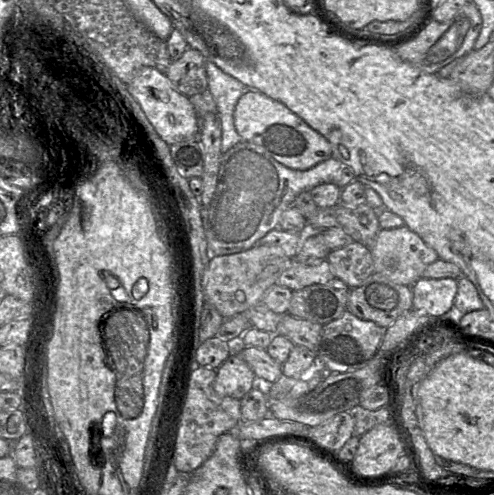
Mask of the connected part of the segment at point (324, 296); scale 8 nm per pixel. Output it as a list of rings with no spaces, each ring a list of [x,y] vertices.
[[[340,279],[326,284],[314,284],[293,291],[288,314],[296,318],[326,325],[346,311],[350,288]]]

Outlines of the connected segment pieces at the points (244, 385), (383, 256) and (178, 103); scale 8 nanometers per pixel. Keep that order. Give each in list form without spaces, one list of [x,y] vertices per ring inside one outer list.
[[[232,353],[216,370],[214,391],[220,397],[233,397],[241,400],[258,380],[249,365]]]
[[[405,225],[399,228],[380,230],[370,245],[375,273],[381,274],[398,285],[412,287],[423,274],[425,268],[439,257],[416,233]]]
[[[142,67],[127,84],[127,88],[167,144],[174,145],[183,140],[198,138],[200,127],[196,110],[188,97],[174,89],[166,74],[153,67]]]

